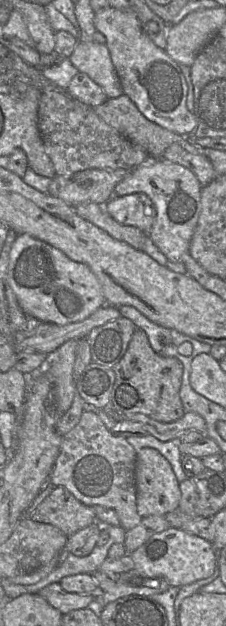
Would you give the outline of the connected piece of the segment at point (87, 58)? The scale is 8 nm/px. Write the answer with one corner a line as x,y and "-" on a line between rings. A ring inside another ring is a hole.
80,41
69,59
79,72
98,84
108,98
118,98
124,94
106,44

